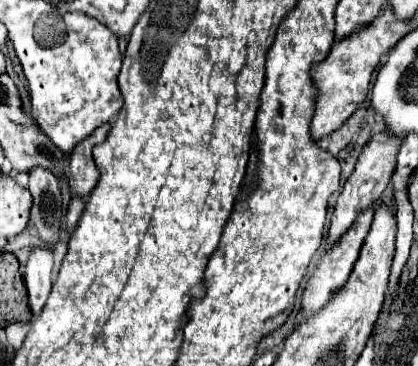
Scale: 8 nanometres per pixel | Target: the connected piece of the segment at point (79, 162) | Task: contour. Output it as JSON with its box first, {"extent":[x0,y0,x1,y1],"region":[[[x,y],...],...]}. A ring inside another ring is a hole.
{"extent":[69,123,111,197],"region":[[[103,123],[101,127],[97,127],[87,139],[83,139],[73,149],[73,153],[69,157],[69,167],[71,167],[69,185],[71,185],[71,191],[79,197],[87,197],[95,189],[95,183],[99,181],[99,171],[95,167],[91,149],[93,149],[93,145],[101,143],[107,137],[109,129],[111,129],[109,123]]]}

